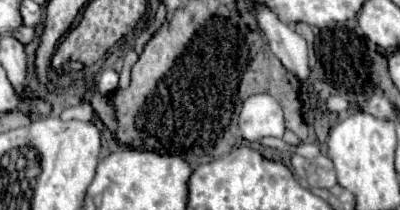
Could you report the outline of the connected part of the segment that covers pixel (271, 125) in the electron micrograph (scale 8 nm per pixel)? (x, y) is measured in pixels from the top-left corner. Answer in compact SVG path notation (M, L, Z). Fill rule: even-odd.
M252 95L240 111L240 135L246 141L260 141L262 137L282 137L284 115L282 107L270 95Z

